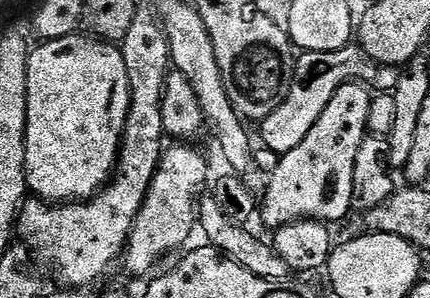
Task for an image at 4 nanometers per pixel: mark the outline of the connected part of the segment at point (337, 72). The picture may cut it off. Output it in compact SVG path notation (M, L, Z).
M354 42L338 51L302 52L294 63L293 84L288 98L276 112L261 121L263 147L280 155L290 153L308 136L335 92L349 80L358 81L378 94L391 93L399 84L401 69L397 65L380 64L371 59L360 44Z

